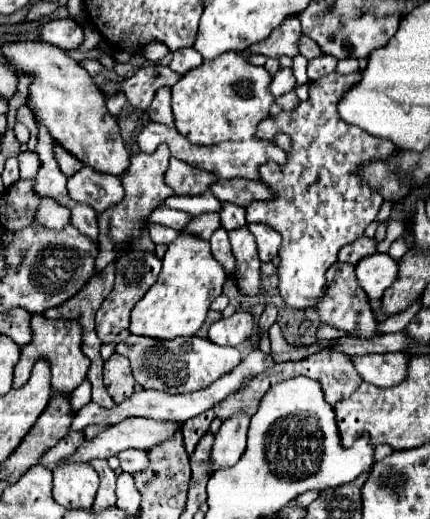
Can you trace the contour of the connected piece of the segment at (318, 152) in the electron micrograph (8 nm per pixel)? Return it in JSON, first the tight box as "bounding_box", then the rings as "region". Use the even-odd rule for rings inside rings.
{"bounding_box":[246,71,400,309],"region":[[[334,71],[332,75],[324,75],[324,79],[310,83],[308,101],[300,103],[294,111],[266,117],[256,131],[256,139],[272,143],[278,133],[286,133],[292,139],[292,151],[286,153],[284,167],[276,163],[260,167],[262,181],[270,185],[278,197],[270,203],[250,203],[246,209],[250,223],[266,223],[282,235],[278,251],[278,291],[292,309],[316,307],[318,299],[324,297],[326,271],[336,263],[338,251],[356,241],[378,215],[382,195],[360,179],[360,167],[370,159],[388,159],[388,155],[400,153],[394,143],[376,139],[340,119],[336,103],[340,103],[344,91],[360,83],[360,79],[360,73],[340,75]]]}

